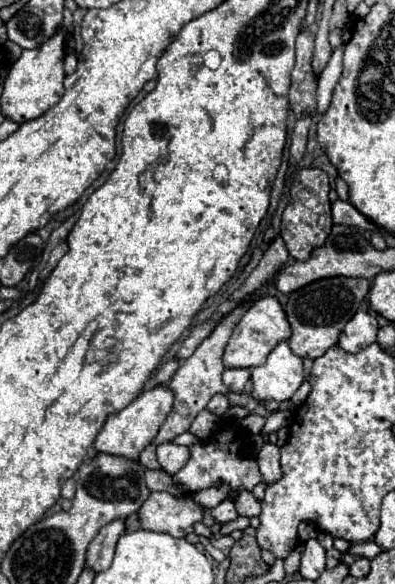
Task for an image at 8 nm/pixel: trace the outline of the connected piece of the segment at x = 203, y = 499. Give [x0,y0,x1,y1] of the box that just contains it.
[193,483,229,509]

